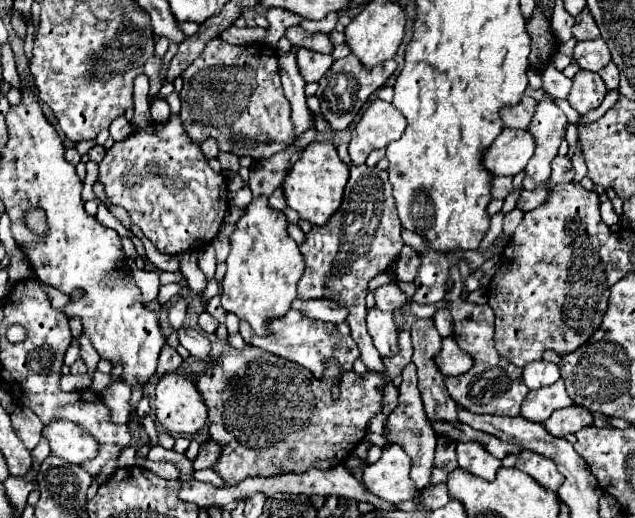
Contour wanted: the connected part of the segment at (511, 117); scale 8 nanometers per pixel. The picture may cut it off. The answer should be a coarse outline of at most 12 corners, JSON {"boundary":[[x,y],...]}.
{"boundary":[[524,95],[502,109],[504,127],[526,130],[537,102]]}

